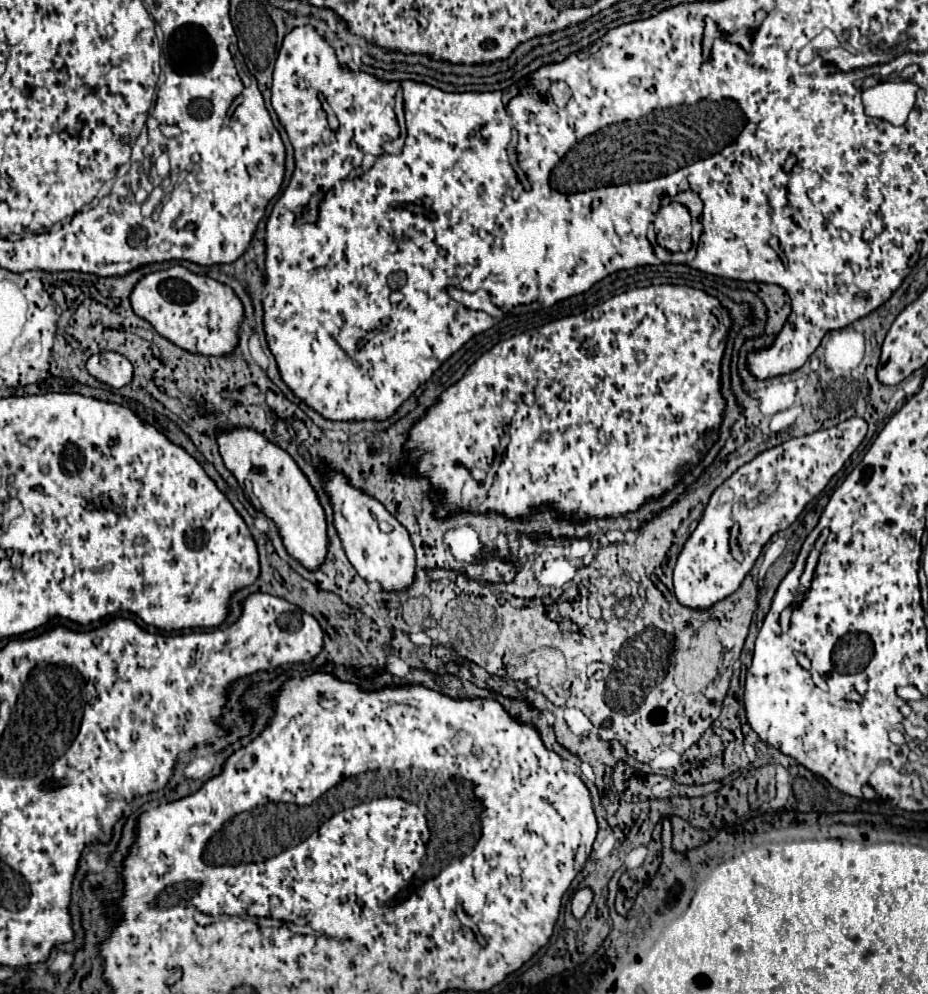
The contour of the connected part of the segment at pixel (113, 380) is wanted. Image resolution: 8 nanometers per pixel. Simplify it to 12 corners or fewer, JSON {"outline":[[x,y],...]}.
{"outline":[[103,351],[87,371],[111,387],[123,387],[133,367],[123,355]]}

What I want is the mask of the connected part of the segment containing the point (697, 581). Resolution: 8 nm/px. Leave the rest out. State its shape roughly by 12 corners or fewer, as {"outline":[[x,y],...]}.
{"outline":[[851,417],[767,449],[713,491],[679,603],[737,591],[771,535],[865,435]]}

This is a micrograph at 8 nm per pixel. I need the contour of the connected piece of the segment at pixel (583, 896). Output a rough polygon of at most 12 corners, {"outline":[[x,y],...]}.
{"outline":[[579,889],[575,893],[573,915],[581,919],[591,903],[591,891]]}

